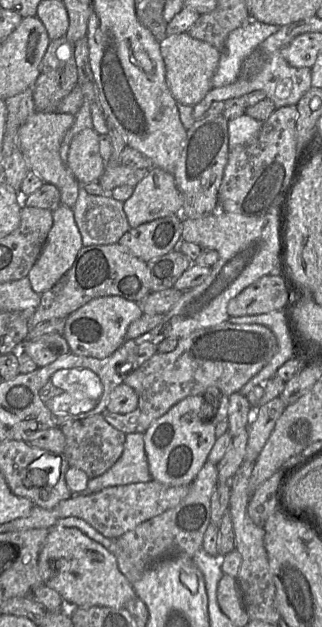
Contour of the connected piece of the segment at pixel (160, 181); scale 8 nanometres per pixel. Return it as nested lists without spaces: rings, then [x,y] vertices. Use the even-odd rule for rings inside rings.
[[[151,166],[145,177],[134,187],[132,196],[123,203],[124,212],[127,216],[130,228],[136,228],[141,224],[172,215],[177,215],[184,219],[181,215],[183,207],[182,195],[177,187],[175,177],[172,173],[158,167]]]

